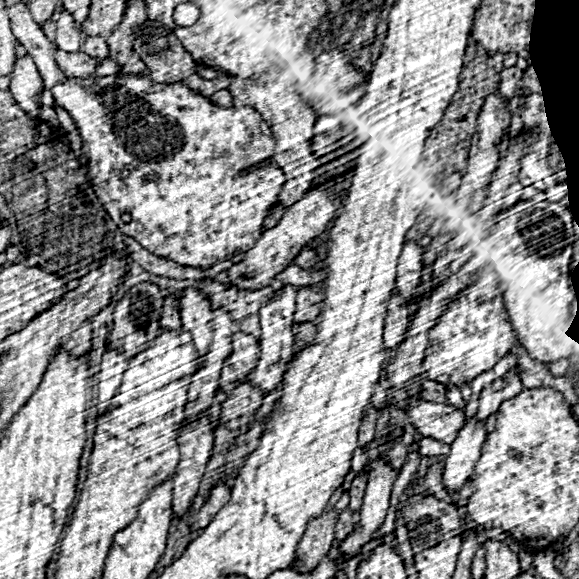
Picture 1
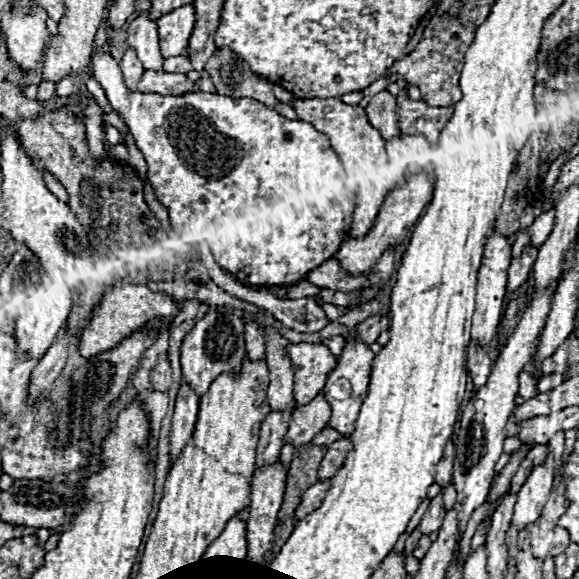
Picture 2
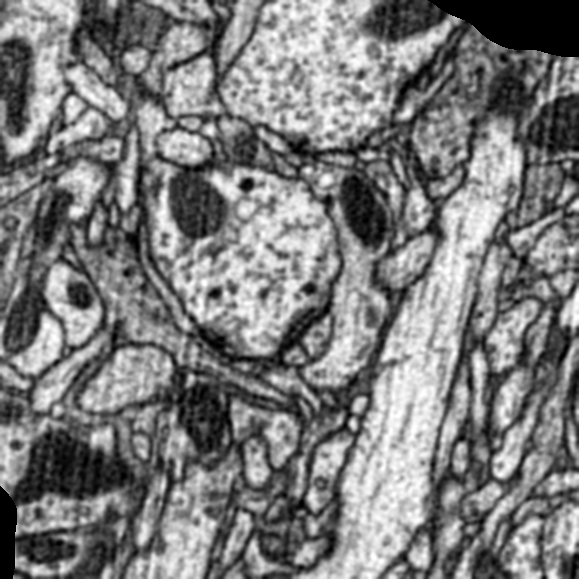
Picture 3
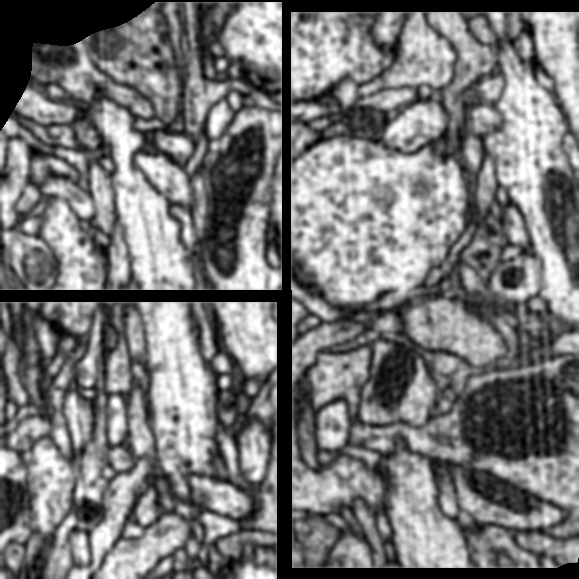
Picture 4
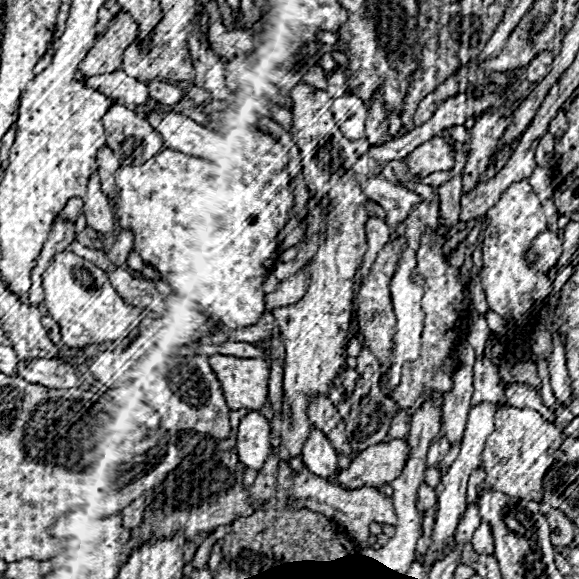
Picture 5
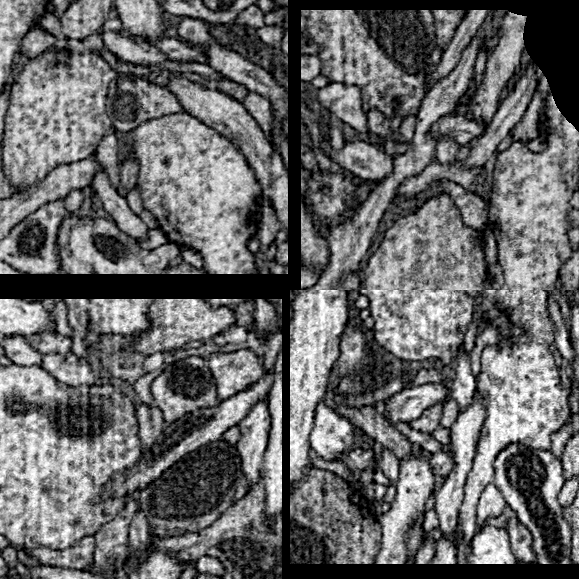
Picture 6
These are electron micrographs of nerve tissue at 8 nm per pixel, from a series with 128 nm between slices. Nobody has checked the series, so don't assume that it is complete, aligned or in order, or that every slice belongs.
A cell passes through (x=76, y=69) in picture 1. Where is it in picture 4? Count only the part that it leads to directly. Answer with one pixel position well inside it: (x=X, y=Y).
(x=421, y=123)

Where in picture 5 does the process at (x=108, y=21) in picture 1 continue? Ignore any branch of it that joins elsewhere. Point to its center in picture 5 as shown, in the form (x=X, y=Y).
(x=168, y=58)

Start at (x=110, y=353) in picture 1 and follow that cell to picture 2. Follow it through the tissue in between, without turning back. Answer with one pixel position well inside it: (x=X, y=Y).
(x=187, y=402)

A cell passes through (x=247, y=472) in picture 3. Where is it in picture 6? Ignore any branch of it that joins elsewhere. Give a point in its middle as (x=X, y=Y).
(x=256, y=428)

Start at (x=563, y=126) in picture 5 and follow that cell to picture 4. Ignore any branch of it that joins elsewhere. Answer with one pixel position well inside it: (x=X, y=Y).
(x=13, y=179)

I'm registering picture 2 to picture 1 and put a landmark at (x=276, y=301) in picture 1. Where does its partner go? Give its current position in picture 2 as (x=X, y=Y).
(x=354, y=314)

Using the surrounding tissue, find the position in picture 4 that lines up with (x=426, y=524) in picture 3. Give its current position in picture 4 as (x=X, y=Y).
(x=150, y=472)

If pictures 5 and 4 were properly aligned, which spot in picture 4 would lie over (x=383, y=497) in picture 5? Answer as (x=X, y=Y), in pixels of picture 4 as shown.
(x=185, y=517)

